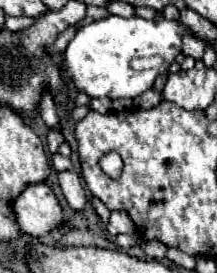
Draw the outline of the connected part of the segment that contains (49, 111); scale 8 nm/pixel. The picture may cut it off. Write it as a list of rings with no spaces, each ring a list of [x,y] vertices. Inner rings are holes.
[[[44,95],[44,97],[42,97],[42,103],[40,103],[40,107],[42,107],[42,119],[44,119],[44,123],[46,123],[50,129],[56,129],[56,131],[60,131],[62,127],[60,127],[58,111],[56,111],[56,105],[54,105],[52,97],[50,97],[50,95]]]

